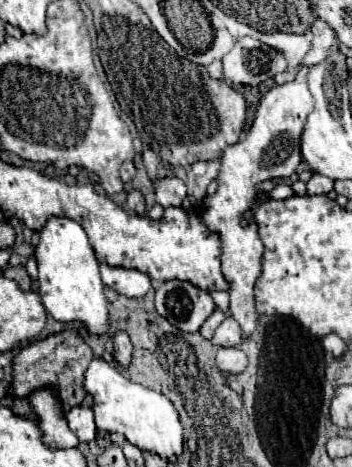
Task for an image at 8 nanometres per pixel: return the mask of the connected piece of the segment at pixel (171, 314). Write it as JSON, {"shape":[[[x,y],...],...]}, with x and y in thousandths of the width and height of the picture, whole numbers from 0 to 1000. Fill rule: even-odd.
{"shape":[[[474,602],[440,623],[440,662],[509,709],[548,713],[611,666],[611,649],[588,623],[531,602]]]}

